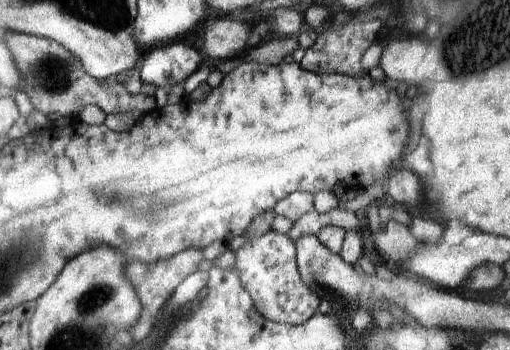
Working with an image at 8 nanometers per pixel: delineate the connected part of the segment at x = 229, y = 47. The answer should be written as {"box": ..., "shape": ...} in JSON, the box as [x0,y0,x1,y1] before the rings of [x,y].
{"box":[202,20,250,60],"shape":[[[209,20],[204,28],[202,56],[222,60],[232,58],[244,48],[248,36],[250,36],[248,22]]]}

